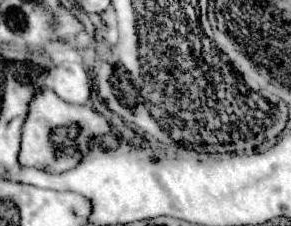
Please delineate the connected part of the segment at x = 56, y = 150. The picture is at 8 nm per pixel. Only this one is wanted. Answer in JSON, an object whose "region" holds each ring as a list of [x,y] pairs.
{"region":[[[44,89],[30,103],[30,113],[22,129],[20,165],[36,167],[50,173],[62,173],[78,165],[86,155],[94,137],[94,111],[84,105],[72,105],[62,101],[54,91]]]}

